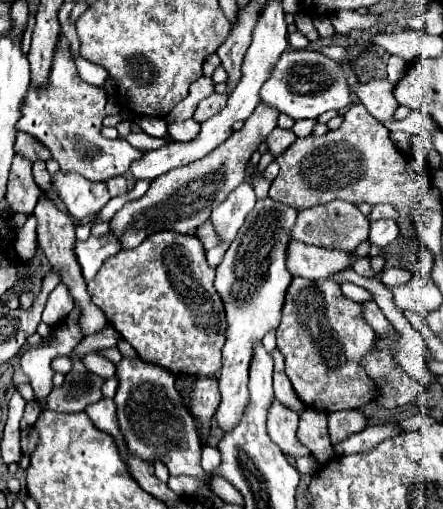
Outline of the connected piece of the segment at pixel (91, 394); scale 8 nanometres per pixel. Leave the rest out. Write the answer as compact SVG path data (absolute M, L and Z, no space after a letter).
M80 343L74 347L72 355L72 371L66 375L66 381L60 389L54 389L42 405L42 409L52 409L58 413L74 413L82 411L86 405L96 403L102 393L100 387L104 379L92 375L84 363L80 361Z

